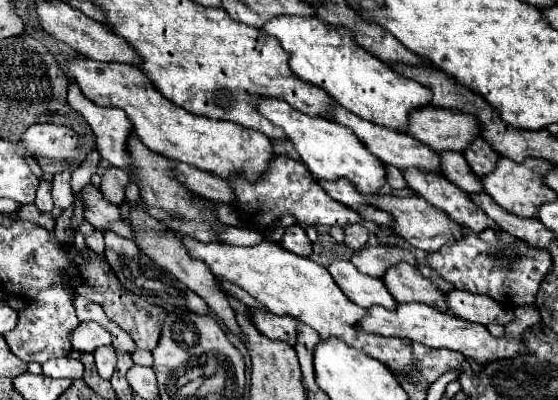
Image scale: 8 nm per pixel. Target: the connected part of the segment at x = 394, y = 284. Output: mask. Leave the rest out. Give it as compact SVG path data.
M410 263L392 265L388 273L382 277L382 281L398 303L418 301L418 303L436 307L440 311L446 311L444 293L426 277L422 277L422 273Z

